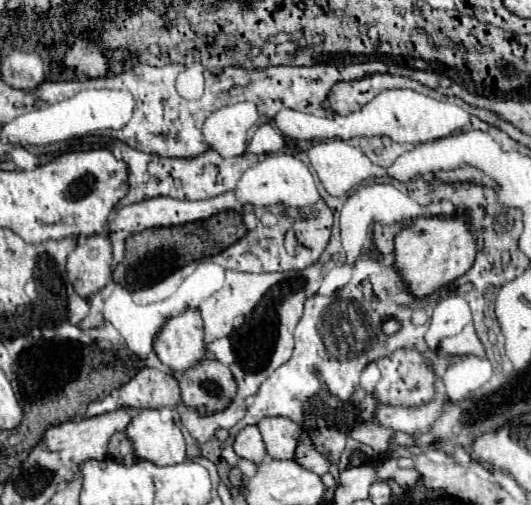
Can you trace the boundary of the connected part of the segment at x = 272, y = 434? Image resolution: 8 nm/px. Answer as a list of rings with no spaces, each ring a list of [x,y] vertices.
[[[264,418],[260,424],[260,434],[268,448],[268,454],[276,460],[292,460],[294,446],[302,432],[298,424],[288,418]]]

